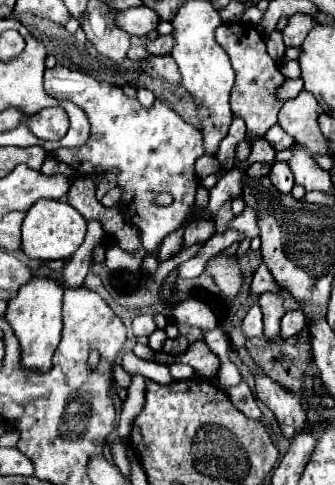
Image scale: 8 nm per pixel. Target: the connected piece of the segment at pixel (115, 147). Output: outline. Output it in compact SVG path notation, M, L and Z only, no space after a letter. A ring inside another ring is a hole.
M56 65L45 71L44 88L50 96L54 96L58 100L70 100L76 106L80 106L90 120L90 136L88 136L86 144L82 144L80 148L58 148L54 152L54 156L66 164L72 164L76 170L80 170L86 176L90 176L96 168L104 170L104 172L116 170L118 186L124 190L122 206L132 216L130 222L142 232L144 250L152 252L154 248L158 248L160 242L184 222L188 210L194 204L194 192L196 192L196 184L198 184L198 176L194 174L194 160L204 154L200 130L192 124L186 124L176 112L172 112L160 100L156 100L154 108L146 110L146 108L142 108L142 104L138 100L130 100L120 88L116 88L108 82L98 82L96 78L92 78L84 72L70 70L64 66ZM162 192L168 192L174 196L174 202L168 208L162 208L154 202L156 196Z

